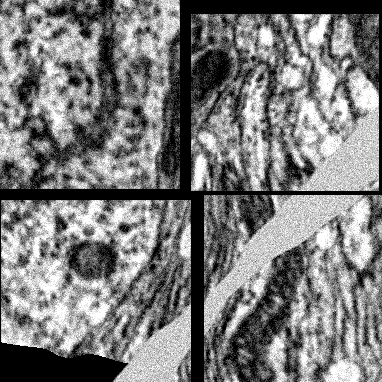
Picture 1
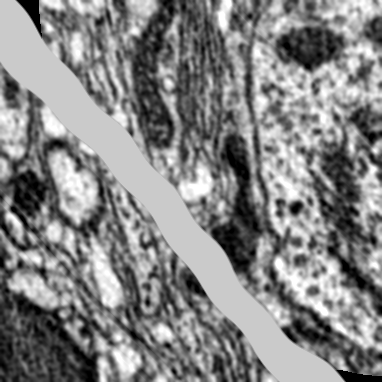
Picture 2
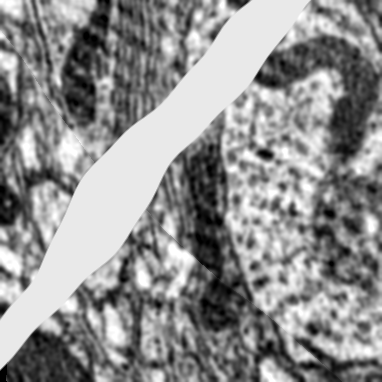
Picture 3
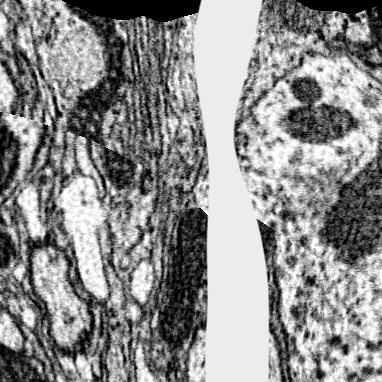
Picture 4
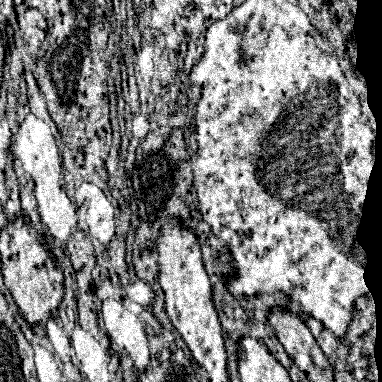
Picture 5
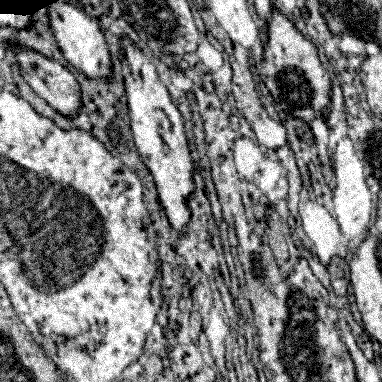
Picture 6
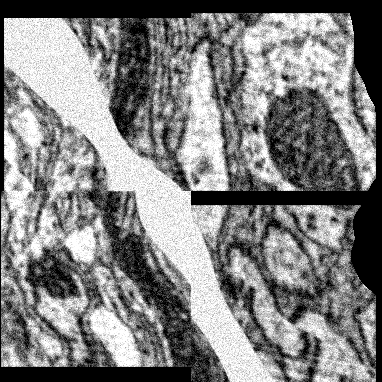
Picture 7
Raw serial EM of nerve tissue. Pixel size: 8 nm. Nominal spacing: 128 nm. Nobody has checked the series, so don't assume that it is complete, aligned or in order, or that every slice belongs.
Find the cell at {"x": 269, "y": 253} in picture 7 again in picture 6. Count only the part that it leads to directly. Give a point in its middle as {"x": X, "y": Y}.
{"x": 57, "y": 86}

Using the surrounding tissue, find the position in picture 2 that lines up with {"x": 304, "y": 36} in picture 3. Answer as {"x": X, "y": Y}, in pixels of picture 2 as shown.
{"x": 353, "y": 11}

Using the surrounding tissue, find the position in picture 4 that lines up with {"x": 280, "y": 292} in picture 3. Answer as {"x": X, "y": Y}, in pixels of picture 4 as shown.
{"x": 301, "y": 361}

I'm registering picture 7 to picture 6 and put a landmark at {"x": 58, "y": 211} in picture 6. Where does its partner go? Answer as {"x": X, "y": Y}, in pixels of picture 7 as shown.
{"x": 302, "y": 160}

